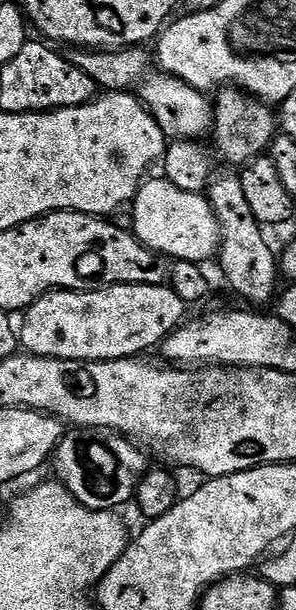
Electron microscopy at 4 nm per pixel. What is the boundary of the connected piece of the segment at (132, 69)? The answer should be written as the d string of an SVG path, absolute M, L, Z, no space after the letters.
M71 47L65 56L89 79L93 79L100 90L112 93L134 93L142 101L144 107L153 115L157 127L172 142L198 142L212 132L213 105L208 94L201 89L194 89L189 83L177 79L171 73L159 68L156 58L147 54L143 47L133 49L117 49L114 51L88 51L82 47Z

